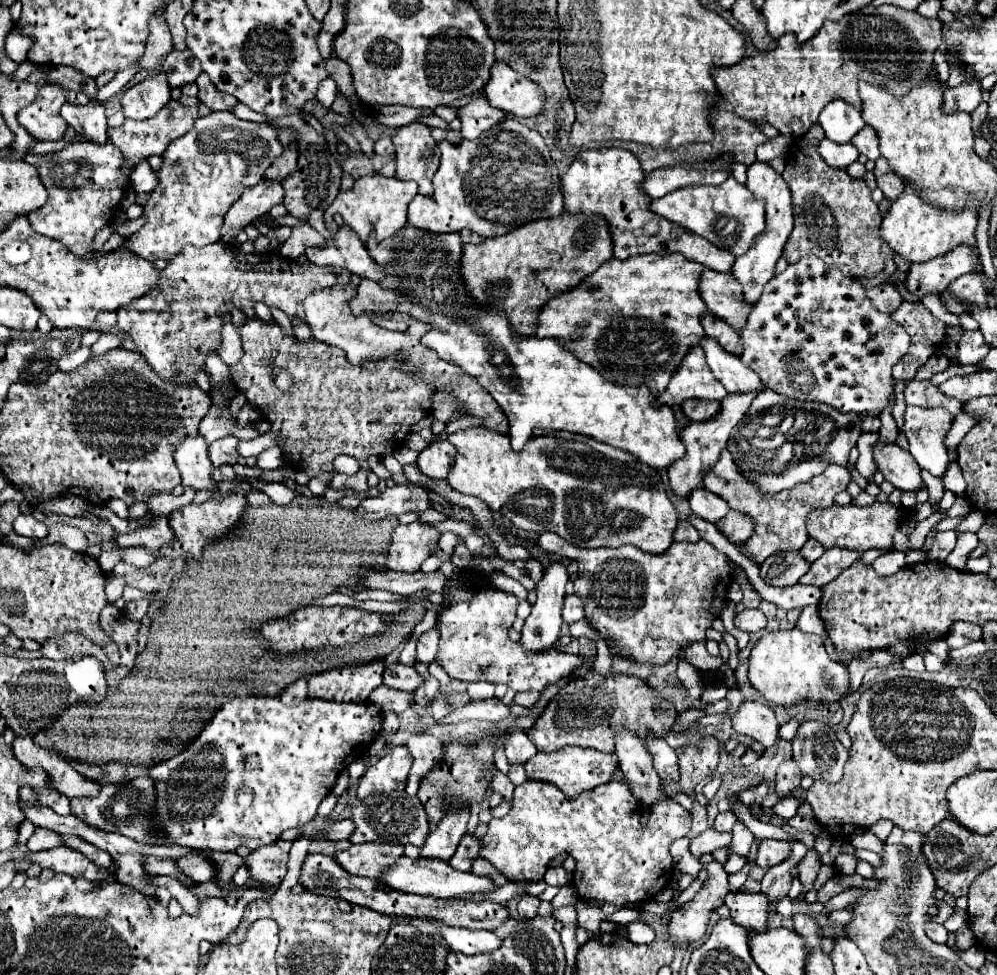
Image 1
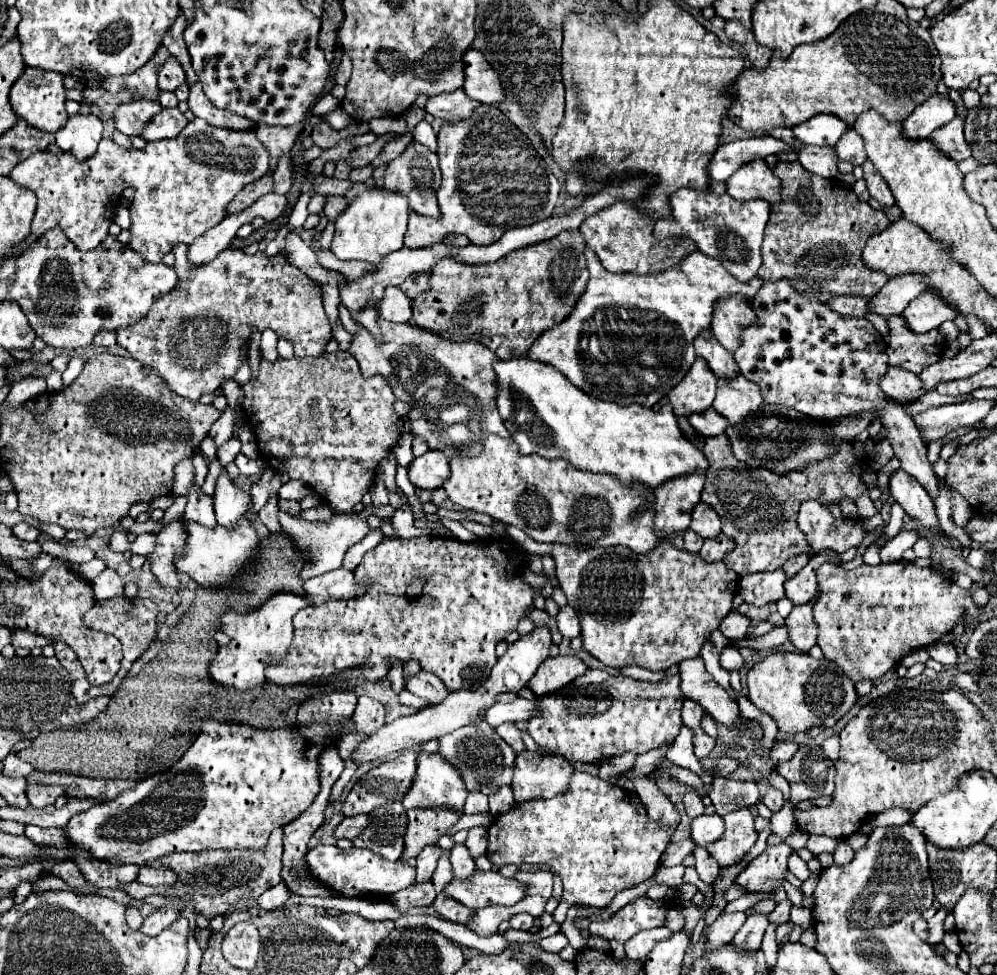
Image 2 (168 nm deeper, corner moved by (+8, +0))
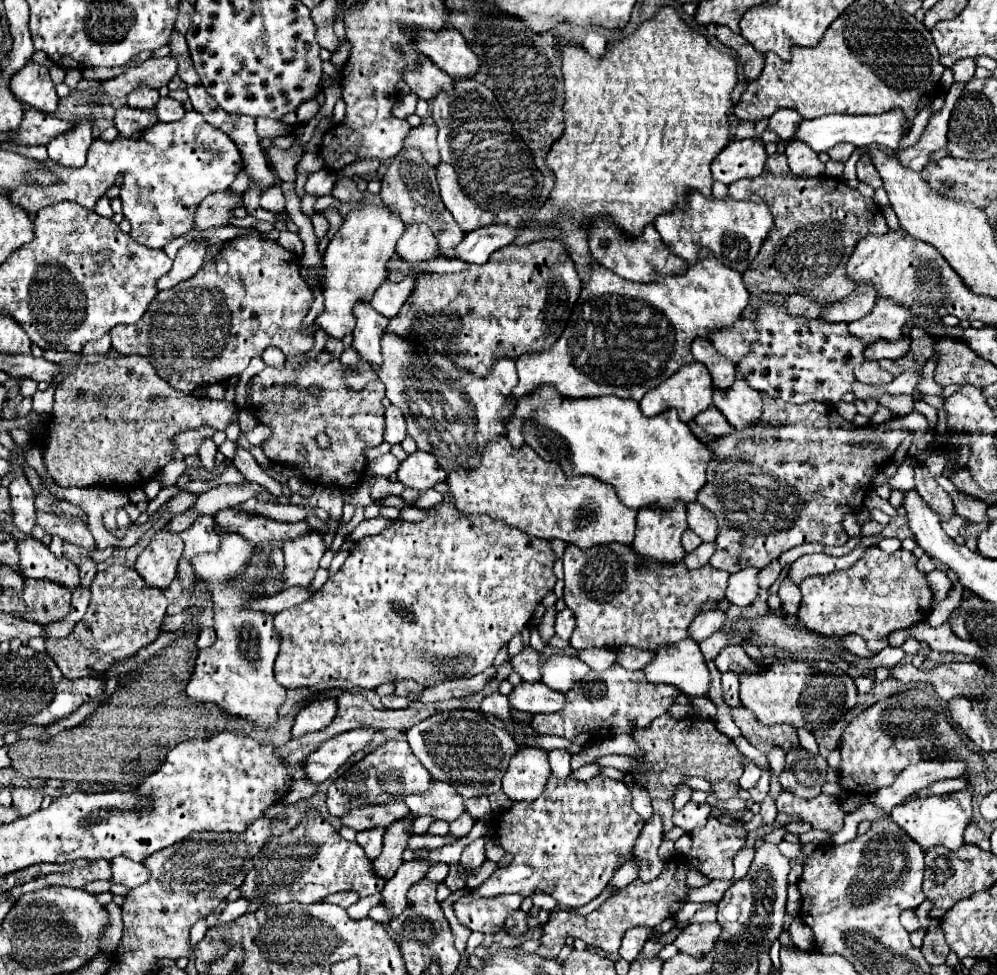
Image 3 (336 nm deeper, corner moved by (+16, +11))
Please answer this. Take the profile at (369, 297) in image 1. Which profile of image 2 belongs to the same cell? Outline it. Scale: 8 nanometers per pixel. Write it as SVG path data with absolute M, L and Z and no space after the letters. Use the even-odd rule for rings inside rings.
M386 287L382 299L376 301L376 309L384 319L394 323L404 323L412 317L410 299L400 291L400 287Z

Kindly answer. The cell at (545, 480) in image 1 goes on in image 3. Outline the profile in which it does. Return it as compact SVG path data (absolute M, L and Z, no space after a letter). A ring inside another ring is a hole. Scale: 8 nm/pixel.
M506 436L488 442L482 464L470 472L452 472L446 478L456 506L466 514L486 514L502 520L510 528L518 528L528 536L562 540L580 550L610 542L632 544L636 530L636 512L620 504L614 488L592 480L590 476L564 476L556 464L544 462L532 448L512 448Z

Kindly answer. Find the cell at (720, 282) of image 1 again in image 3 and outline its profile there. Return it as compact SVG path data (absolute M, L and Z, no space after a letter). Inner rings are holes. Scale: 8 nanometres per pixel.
M740 318L738 324L734 324L730 330L712 334L712 344L716 350L732 364L738 364L750 352L750 346L754 342L758 342L758 332L754 328L754 322L746 318Z

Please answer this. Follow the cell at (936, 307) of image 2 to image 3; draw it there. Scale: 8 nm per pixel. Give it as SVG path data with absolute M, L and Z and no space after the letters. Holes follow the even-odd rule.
M878 300L876 308L862 320L856 320L848 326L848 332L860 338L866 346L874 344L876 340L896 340L902 334L902 328L908 324L912 314L908 308L900 308L892 304L892 300Z

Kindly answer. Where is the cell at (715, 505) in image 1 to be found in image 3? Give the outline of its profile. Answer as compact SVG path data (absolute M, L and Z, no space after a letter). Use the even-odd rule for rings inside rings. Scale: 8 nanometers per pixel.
M688 504L688 528L702 538L702 542L714 542L716 540L716 518L712 512L708 512L702 504Z

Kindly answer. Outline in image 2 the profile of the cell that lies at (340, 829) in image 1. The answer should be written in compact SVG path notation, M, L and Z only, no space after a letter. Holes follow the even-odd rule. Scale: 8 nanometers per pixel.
M368 815L346 817L346 819L334 829L334 837L336 837L336 839L344 837L344 839L350 839L350 841L352 841L356 835L360 835L360 833L366 829L368 823L370 823L370 817L368 817Z

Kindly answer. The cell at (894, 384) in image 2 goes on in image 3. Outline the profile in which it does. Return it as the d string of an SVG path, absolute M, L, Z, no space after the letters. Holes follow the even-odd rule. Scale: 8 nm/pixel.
M864 362L860 366L854 368L854 376L858 382L864 384L872 384L872 386L882 386L882 384L890 384L892 376L888 376L888 372L878 368L878 362Z

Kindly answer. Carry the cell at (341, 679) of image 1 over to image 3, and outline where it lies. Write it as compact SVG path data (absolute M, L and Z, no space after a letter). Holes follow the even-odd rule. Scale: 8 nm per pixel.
M326 698L326 700L314 702L314 704L302 708L300 714L296 716L296 724L292 728L292 738L300 738L304 734L324 730L334 716L336 716L336 700L334 698Z

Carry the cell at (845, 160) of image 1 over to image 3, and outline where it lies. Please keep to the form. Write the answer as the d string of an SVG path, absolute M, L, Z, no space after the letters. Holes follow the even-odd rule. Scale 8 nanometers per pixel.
M800 140L786 144L786 156L792 174L806 178L824 176L824 164L818 160L818 154L808 144L802 144Z

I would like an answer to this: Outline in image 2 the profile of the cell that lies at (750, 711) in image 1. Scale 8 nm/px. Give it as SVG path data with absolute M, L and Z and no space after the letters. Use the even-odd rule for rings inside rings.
M700 657L682 661L680 677L680 689L684 697L700 703L718 725L736 733L748 731L748 721L742 719L738 703L732 701L726 689L712 679L712 675L704 669L704 661Z

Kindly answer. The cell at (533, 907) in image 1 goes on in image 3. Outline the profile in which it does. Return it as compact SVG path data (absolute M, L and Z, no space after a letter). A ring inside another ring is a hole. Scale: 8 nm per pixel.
M516 910L512 912L512 916L508 916L506 920L506 930L520 936L520 934L526 934L528 932L528 924L526 924L528 916L522 912L522 910Z

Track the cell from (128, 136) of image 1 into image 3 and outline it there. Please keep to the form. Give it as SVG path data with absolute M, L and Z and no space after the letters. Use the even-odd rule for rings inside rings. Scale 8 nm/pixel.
M166 96L166 98L160 98L158 106L156 106L156 116L158 116L158 122L174 122L174 120L180 120L182 116L186 114L182 102Z

